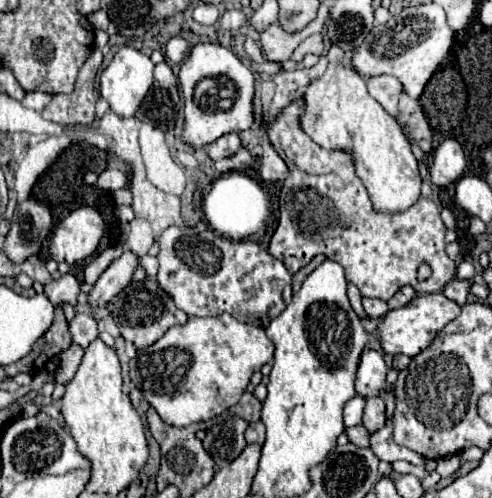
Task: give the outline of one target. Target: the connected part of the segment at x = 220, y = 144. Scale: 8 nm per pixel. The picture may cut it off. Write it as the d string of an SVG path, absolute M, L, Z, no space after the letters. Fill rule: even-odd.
M232 132L228 136L220 136L220 140L214 140L204 150L212 160L220 160L220 158L232 156L238 148L240 148L240 138L238 138L238 134Z

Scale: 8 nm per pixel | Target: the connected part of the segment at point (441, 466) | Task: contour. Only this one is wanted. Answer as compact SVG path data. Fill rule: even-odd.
M454 454L454 456L444 456L440 460L436 460L436 472L442 476L442 478L450 478L454 472L458 472L462 468L462 460Z

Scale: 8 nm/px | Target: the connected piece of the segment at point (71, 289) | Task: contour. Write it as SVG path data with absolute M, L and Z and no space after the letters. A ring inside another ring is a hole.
M67 273L62 275L58 280L50 280L44 286L44 294L56 304L60 306L62 302L70 302L72 306L76 306L76 296L80 292L80 283L77 278Z

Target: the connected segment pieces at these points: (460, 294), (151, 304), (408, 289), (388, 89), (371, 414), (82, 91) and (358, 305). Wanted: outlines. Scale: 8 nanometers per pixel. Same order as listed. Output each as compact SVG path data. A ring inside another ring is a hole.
M454 278L454 280L444 288L444 296L448 296L448 298L454 300L454 302L458 302L460 306L466 304L468 294L470 294L470 280L458 280L458 278Z
M146 278L142 282L130 282L118 294L118 298L114 300L112 314L114 314L114 320L120 326L120 332L122 332L124 340L130 340L136 348L148 348L148 346L152 346L158 338L162 338L166 334L166 330L170 326L184 324L188 320L188 316L174 306L174 302L168 296L168 292L164 292L158 286L156 278Z
M404 286L400 292L396 292L396 296L392 296L392 300L388 300L390 308L402 308L406 304L410 304L416 296L416 290L412 286Z
M382 74L368 78L368 92L384 106L384 110L388 110L388 114L398 116L398 96L402 92L402 84L396 80L396 76Z
M370 396L364 408L364 426L368 428L368 432L376 432L384 424L384 420L384 400L380 396Z
M94 48L84 66L80 68L76 88L72 94L56 94L50 104L42 110L42 116L60 126L90 126L96 120L96 94L94 94L94 78L98 66L102 64L100 48Z
M348 283L347 294L348 294L348 298L350 300L352 309L356 312L356 314L362 319L368 318L367 314L363 309L362 297L360 296L360 292L358 288L356 288L354 284Z

